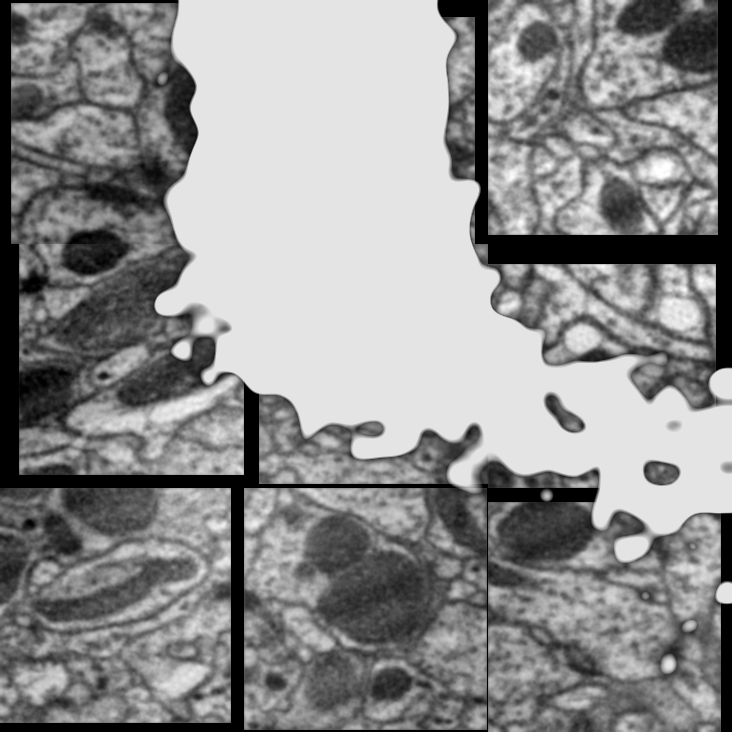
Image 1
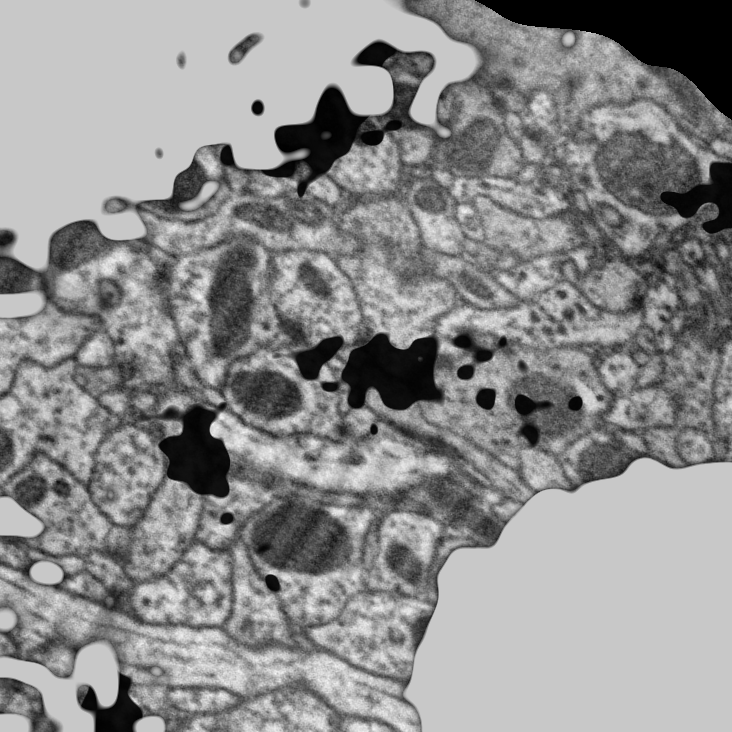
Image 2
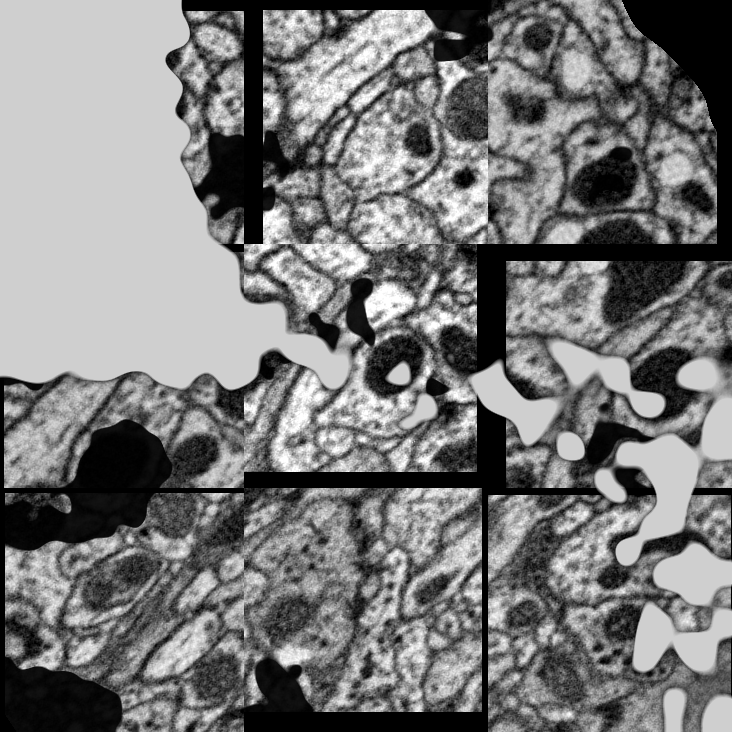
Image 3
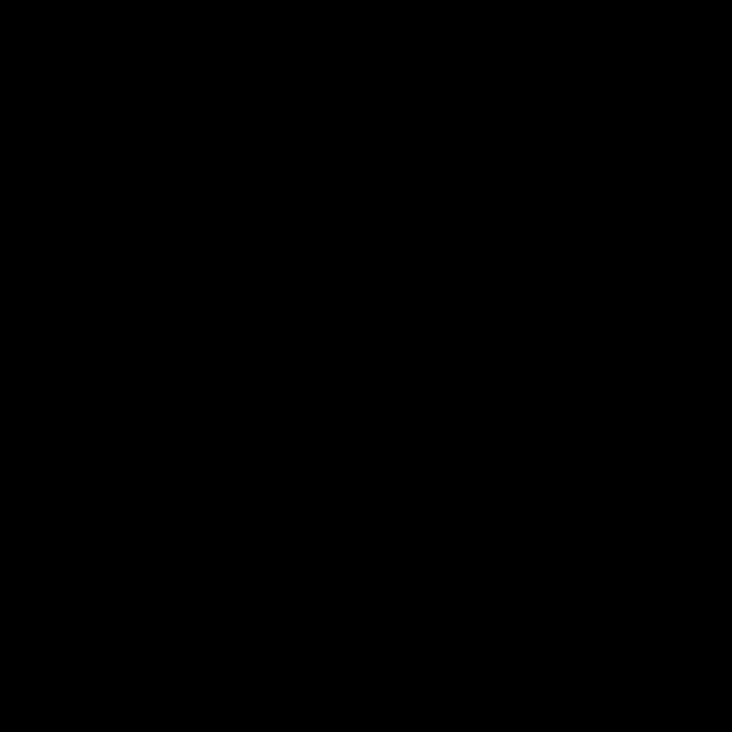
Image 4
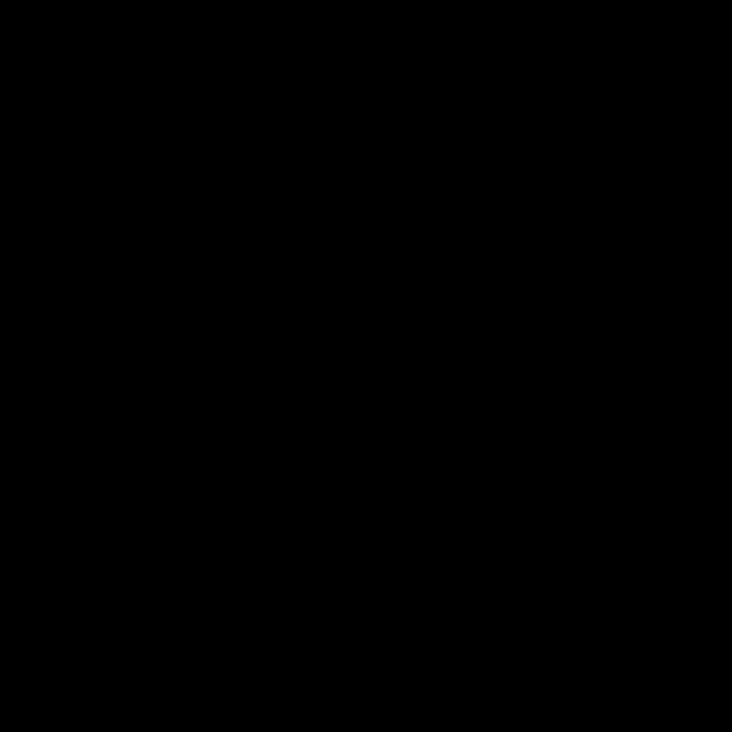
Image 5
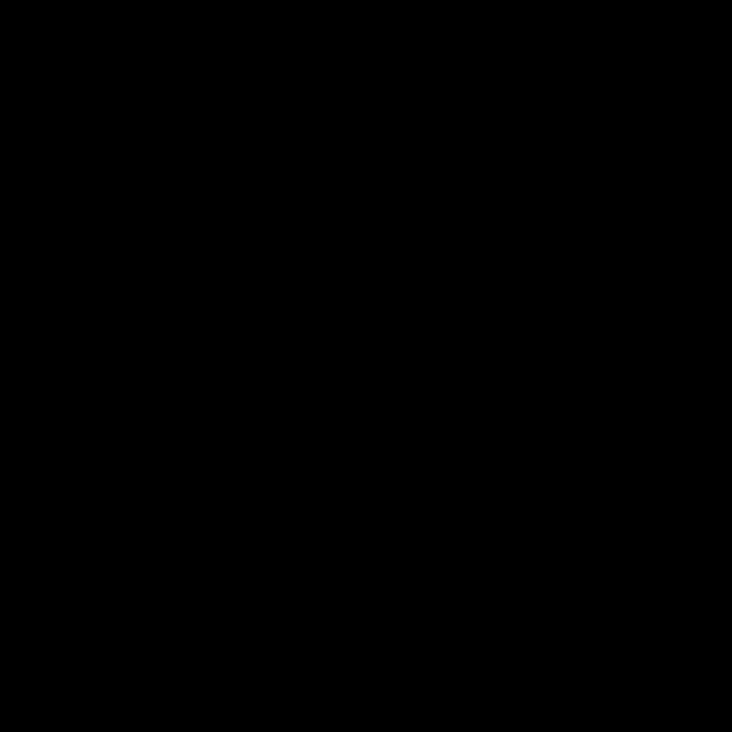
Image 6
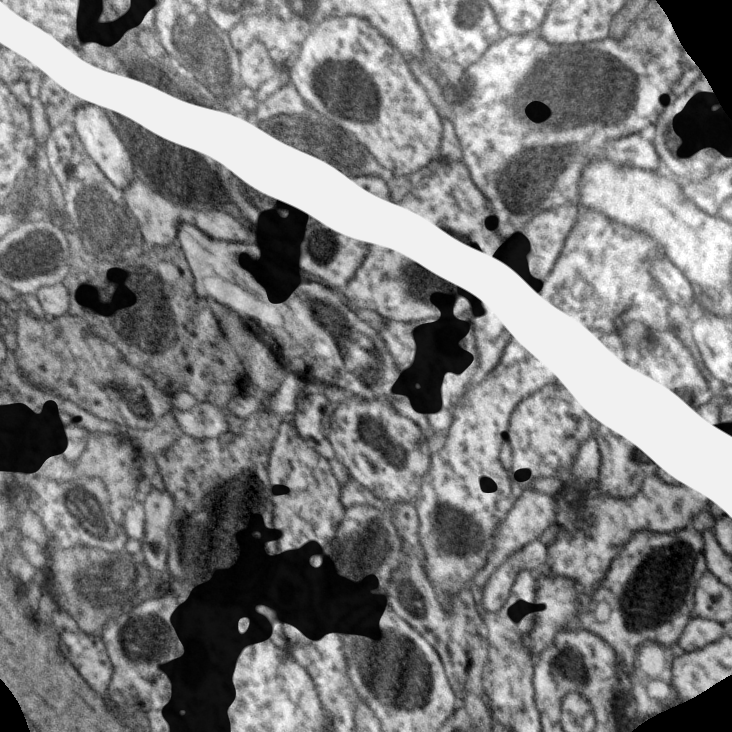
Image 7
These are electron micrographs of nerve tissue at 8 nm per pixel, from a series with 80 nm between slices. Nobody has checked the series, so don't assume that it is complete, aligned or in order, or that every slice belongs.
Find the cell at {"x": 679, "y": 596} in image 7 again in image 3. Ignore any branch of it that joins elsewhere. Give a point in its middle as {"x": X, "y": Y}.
{"x": 525, "y": 119}

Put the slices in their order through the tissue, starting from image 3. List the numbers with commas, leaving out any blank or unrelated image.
3, 2, 7, 1

